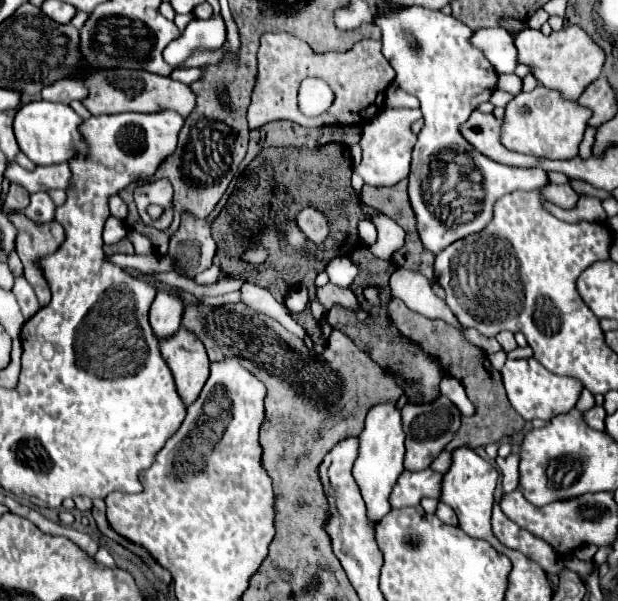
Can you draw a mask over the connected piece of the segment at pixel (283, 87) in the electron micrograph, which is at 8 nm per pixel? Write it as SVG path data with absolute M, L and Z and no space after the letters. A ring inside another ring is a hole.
M287 32L263 34L257 52L257 80L253 88L251 106L247 112L249 128L259 128L273 120L293 120L301 126L313 126L313 128L325 124L343 124L343 126L365 124L367 120L375 118L383 110L385 88L393 82L393 78L395 72L381 54L381 42L361 40L347 52L315 54L309 48L309 44L305 44L303 40ZM309 76L325 80L335 94L331 108L315 118L301 114L297 104L299 84ZM275 94L279 98L275 98Z

